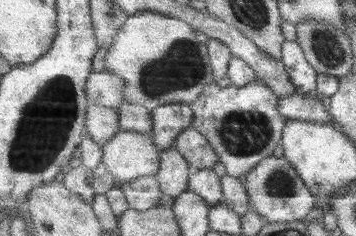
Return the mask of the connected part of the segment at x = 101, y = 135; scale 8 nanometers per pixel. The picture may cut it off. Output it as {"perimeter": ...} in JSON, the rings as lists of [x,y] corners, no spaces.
{"perimeter":[[[89,104],[86,131],[90,132],[97,144],[106,145],[120,130],[120,118],[117,108]]]}

